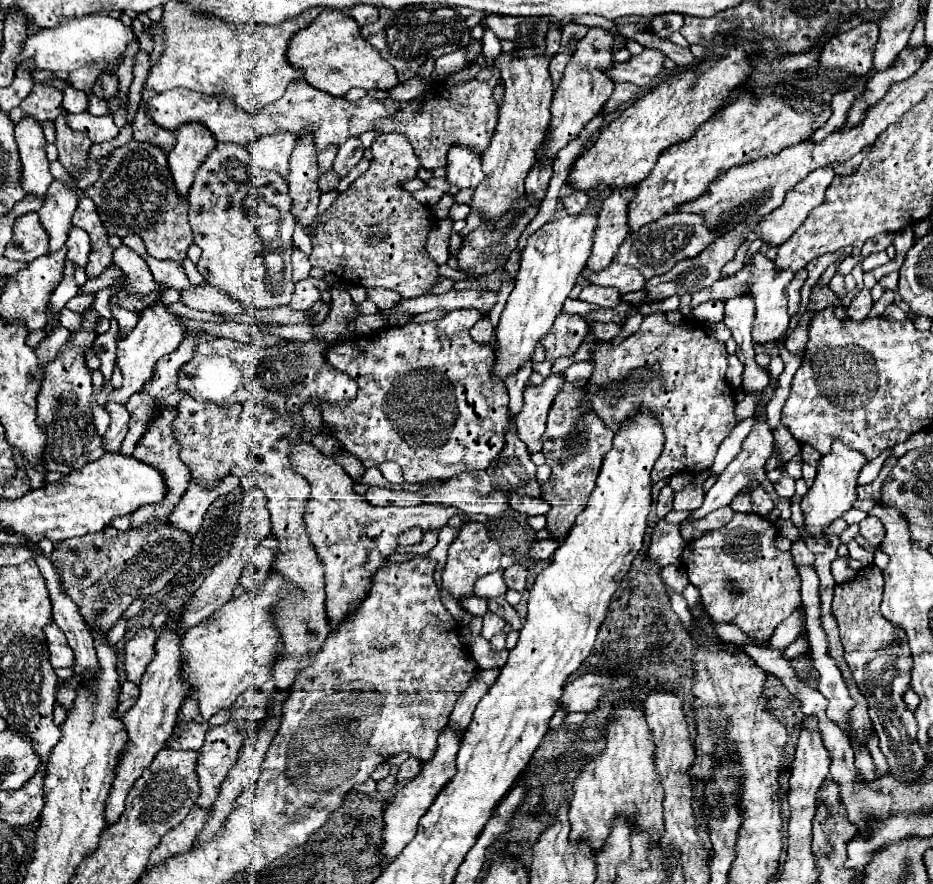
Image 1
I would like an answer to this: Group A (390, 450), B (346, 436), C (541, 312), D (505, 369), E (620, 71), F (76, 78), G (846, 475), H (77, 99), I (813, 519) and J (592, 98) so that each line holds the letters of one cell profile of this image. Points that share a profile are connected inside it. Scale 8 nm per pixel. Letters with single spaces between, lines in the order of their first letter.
A B
C D
E
F
G I
H
J

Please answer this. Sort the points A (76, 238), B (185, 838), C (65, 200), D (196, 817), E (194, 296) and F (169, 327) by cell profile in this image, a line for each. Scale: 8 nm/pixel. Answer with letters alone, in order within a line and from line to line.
A
B D
C
E
F

